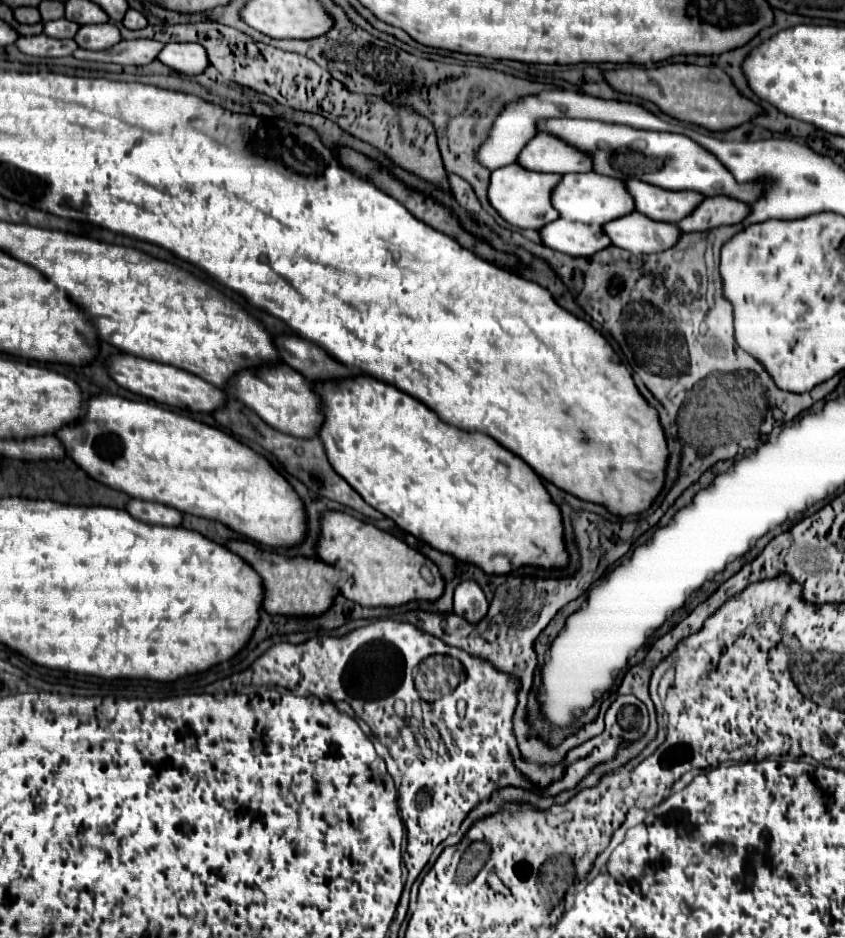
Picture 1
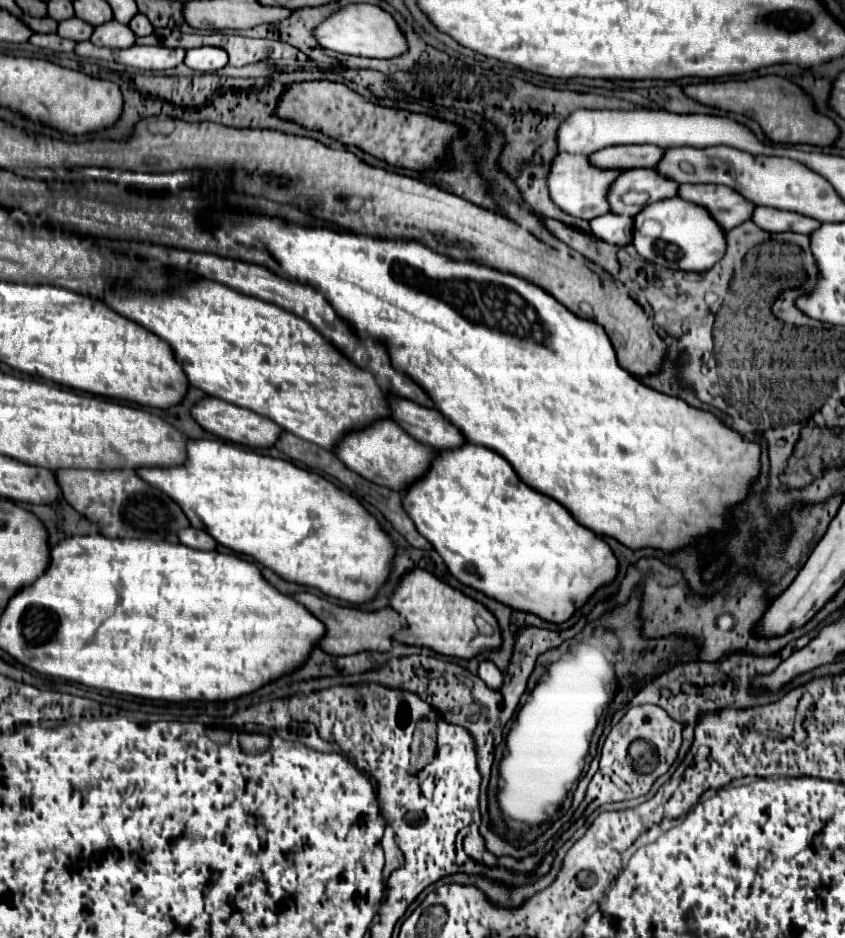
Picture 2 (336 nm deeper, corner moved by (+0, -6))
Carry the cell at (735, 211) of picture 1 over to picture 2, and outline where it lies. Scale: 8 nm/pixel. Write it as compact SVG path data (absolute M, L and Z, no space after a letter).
M757 207L753 213L753 223L771 233L793 231L793 233L809 235L817 227L821 227L821 223L815 219L809 219L805 215L797 215L791 211L777 211L773 207Z

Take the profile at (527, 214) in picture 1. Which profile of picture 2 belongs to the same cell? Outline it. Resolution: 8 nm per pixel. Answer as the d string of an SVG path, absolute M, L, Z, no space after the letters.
M557 155L553 161L553 167L547 175L547 183L549 183L549 193L551 199L569 215L581 217L581 219L595 219L599 215L609 213L609 187L613 185L613 179L617 179L617 171L613 169L601 169L601 167L593 167L589 155Z

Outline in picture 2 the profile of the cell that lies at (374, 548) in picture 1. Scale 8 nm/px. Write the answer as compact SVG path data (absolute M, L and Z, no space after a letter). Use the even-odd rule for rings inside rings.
M413 569L407 573L397 591L391 597L391 607L407 619L407 627L401 627L395 631L393 639L405 645L415 647L427 647L439 655L445 657L459 657L459 659L473 659L481 655L483 651L495 651L501 649L501 629L493 613L479 601L463 595L461 591L449 587L447 583L439 581L433 573L423 569ZM477 617L487 621L495 633L485 635L477 627Z

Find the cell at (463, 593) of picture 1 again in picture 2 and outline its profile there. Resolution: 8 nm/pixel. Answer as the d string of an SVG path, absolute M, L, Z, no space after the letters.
M483 661L483 663L479 665L479 677L487 683L487 687L493 687L495 691L497 691L497 687L501 687L501 683L503 683L501 671L499 671L493 663L489 663L489 661Z

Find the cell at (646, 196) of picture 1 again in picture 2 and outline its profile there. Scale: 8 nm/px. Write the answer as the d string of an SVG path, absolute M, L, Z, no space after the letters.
M681 185L679 195L687 201L693 201L697 205L703 205L709 209L713 219L725 229L731 231L733 227L745 223L751 219L755 211L755 203L749 203L743 195L737 195L737 191L721 185Z

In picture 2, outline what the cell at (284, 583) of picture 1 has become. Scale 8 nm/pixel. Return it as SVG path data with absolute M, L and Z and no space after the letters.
M297 593L295 599L299 603L303 603L313 615L317 615L319 621L325 623L327 627L327 635L319 641L319 647L335 657L343 657L343 655L355 655L361 651L379 651L385 653L391 649L391 637L395 627L403 627L405 619L401 619L401 615L393 609L383 609L377 613L365 613L361 609L355 607L341 607L337 603L331 603L327 599L321 599L317 595L311 593Z

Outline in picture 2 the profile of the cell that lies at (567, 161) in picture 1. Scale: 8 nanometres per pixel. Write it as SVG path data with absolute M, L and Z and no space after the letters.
M617 145L605 147L591 155L597 167L611 169L635 169L635 167L655 167L665 149L657 145Z

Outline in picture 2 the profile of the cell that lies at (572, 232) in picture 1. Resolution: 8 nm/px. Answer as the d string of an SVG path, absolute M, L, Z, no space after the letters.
M607 213L591 221L591 231L597 239L623 247L633 241L633 217Z

